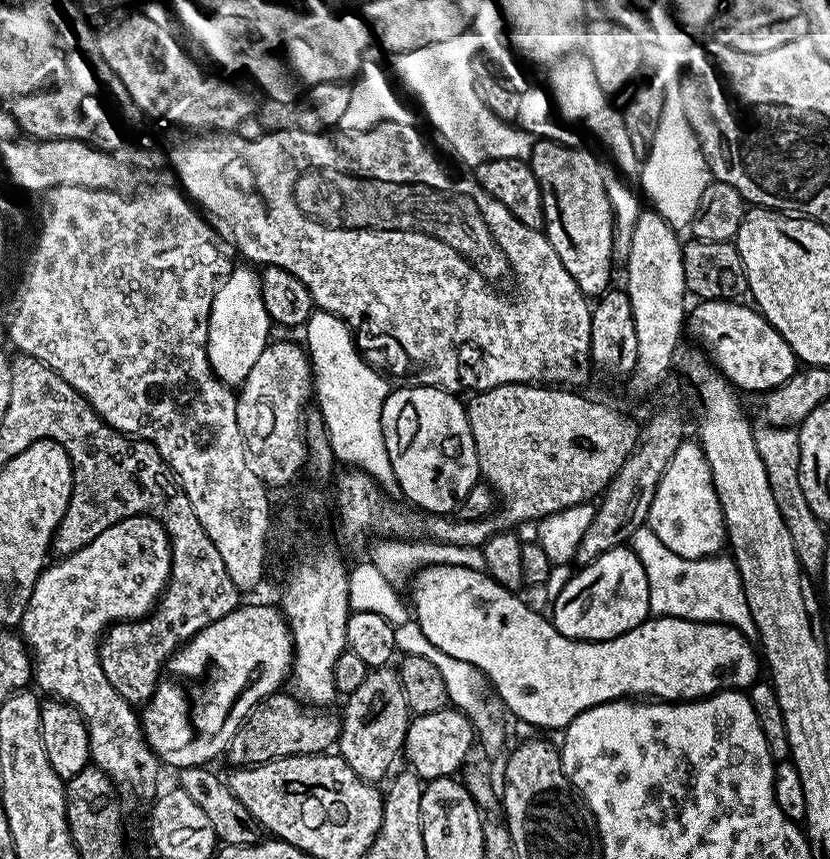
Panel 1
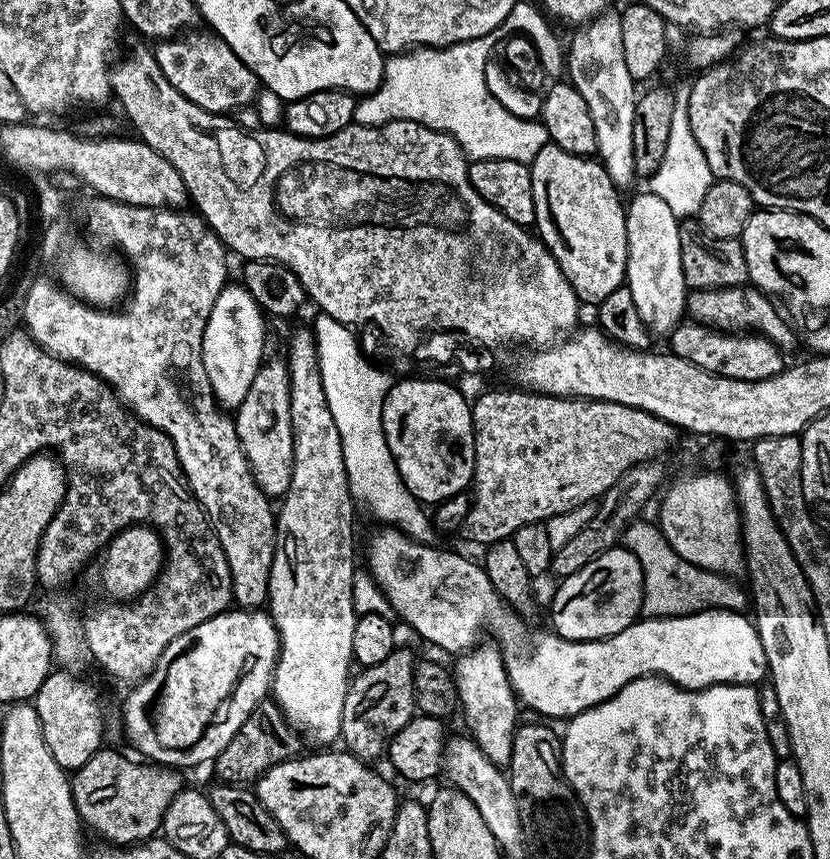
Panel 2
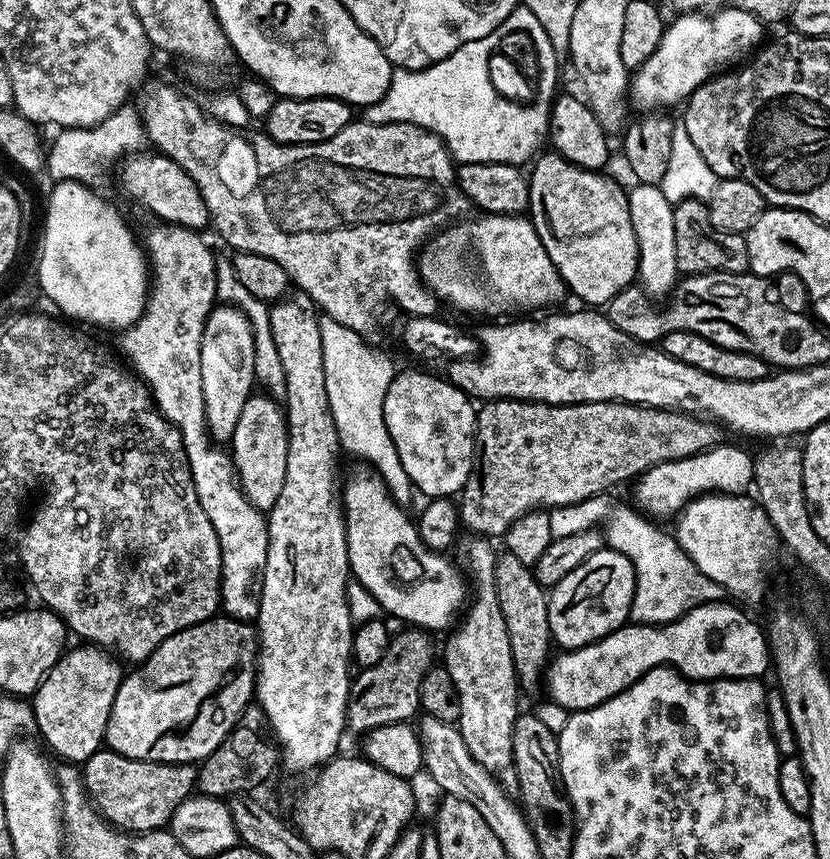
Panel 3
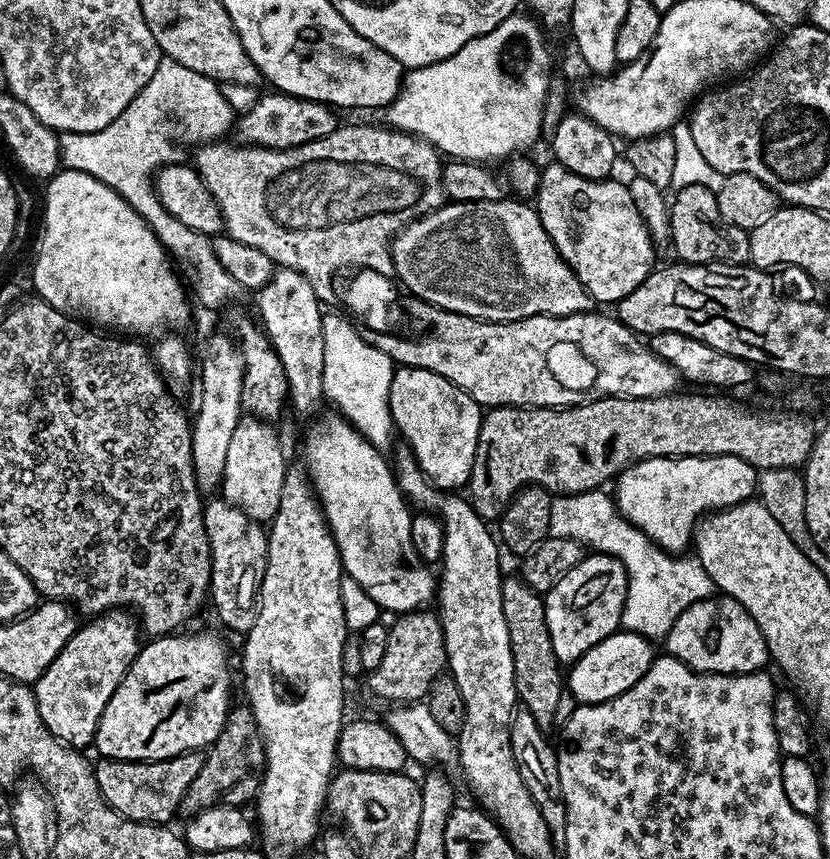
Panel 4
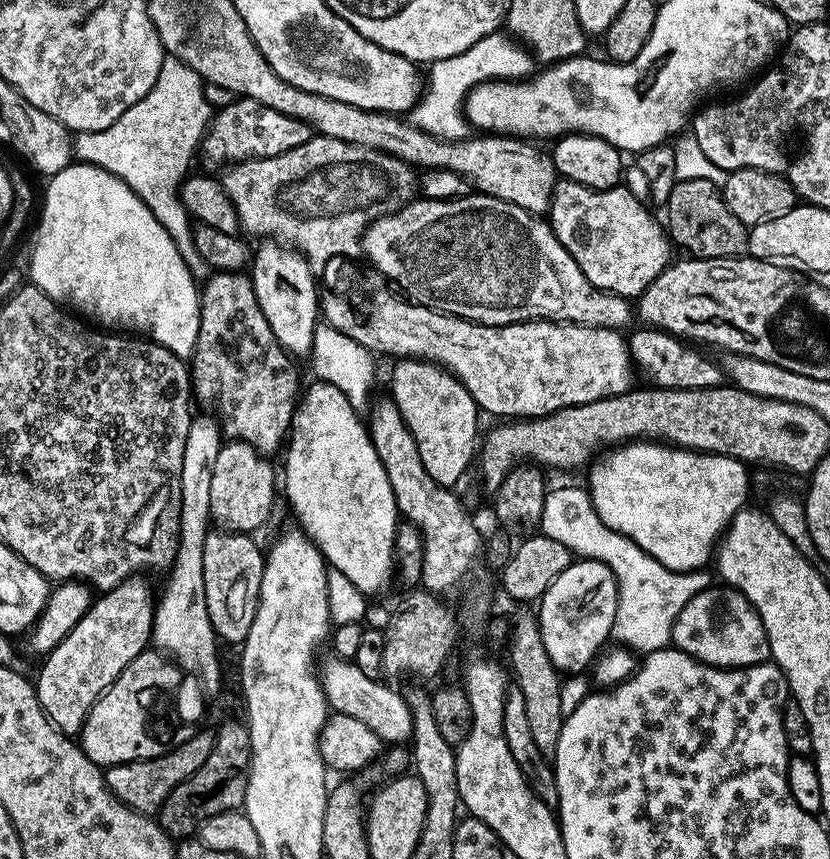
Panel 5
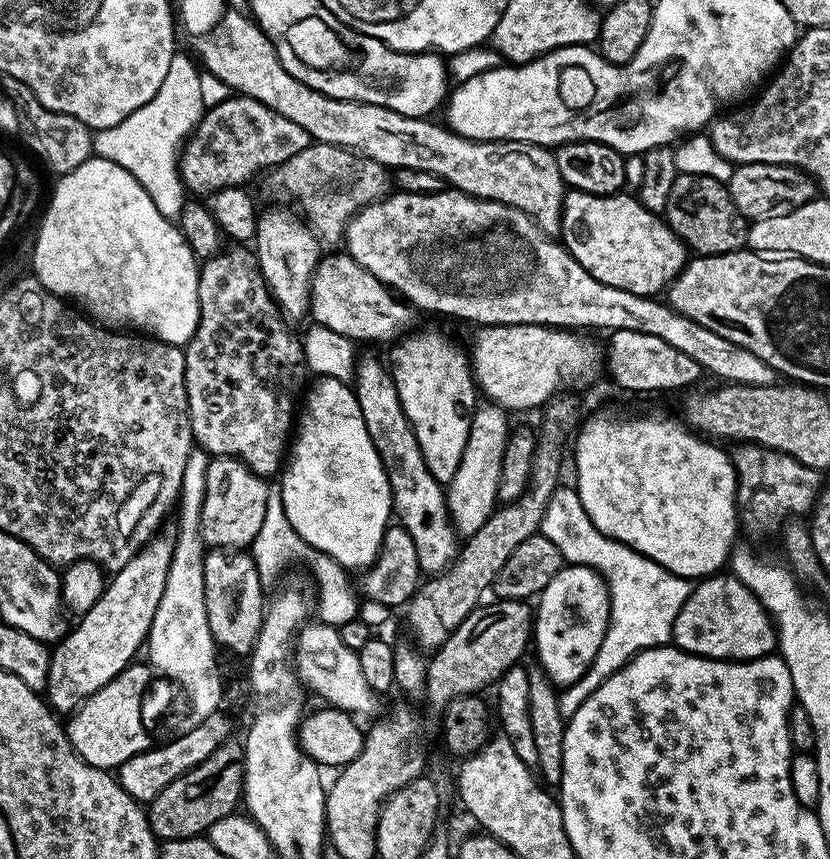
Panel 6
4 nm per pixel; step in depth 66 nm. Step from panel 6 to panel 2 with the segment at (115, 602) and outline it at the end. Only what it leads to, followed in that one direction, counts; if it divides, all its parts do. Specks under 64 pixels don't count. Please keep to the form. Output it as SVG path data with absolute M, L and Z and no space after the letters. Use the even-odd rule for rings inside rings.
M53 670L42 682L34 697L36 713L42 726L42 738L54 754L54 762L65 770L75 770L86 766L90 758L99 752L104 740L104 712L100 700L80 680L71 676L71 671Z

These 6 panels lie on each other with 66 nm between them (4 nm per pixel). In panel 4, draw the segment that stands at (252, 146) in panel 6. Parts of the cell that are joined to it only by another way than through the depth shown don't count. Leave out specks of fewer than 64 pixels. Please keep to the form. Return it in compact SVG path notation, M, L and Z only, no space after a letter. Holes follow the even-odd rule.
M261 95L254 107L239 113L234 125L237 141L258 148L293 148L328 136L338 127L337 113L327 104L318 100L301 100L299 96L271 95Z

